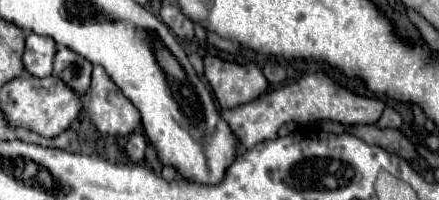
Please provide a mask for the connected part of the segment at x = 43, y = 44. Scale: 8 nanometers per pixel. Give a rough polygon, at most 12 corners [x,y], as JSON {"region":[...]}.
{"region":[[27,35],[23,63],[35,77],[51,75],[55,41]]}

